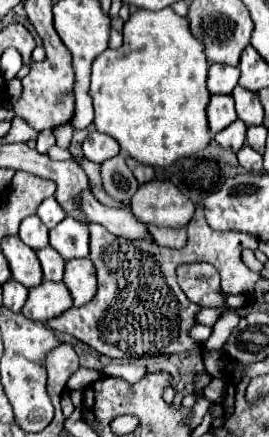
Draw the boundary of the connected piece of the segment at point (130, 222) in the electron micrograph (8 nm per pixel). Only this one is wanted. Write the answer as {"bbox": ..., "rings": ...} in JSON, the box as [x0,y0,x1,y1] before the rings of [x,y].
{"bbox":[82,192,154,242],"rings":[[[90,192],[82,194],[82,210],[86,214],[86,220],[102,224],[108,232],[128,238],[128,240],[146,240],[154,242],[152,234],[148,232],[148,226],[136,220],[130,208],[112,208],[100,204]]]}

